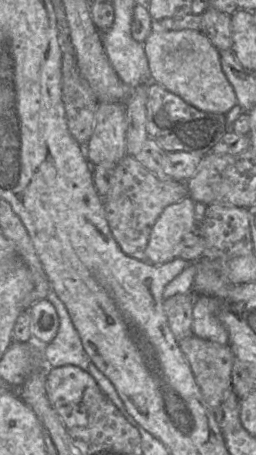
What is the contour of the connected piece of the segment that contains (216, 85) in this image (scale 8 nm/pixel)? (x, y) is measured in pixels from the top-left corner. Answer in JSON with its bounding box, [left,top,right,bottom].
[143,29,238,114]

